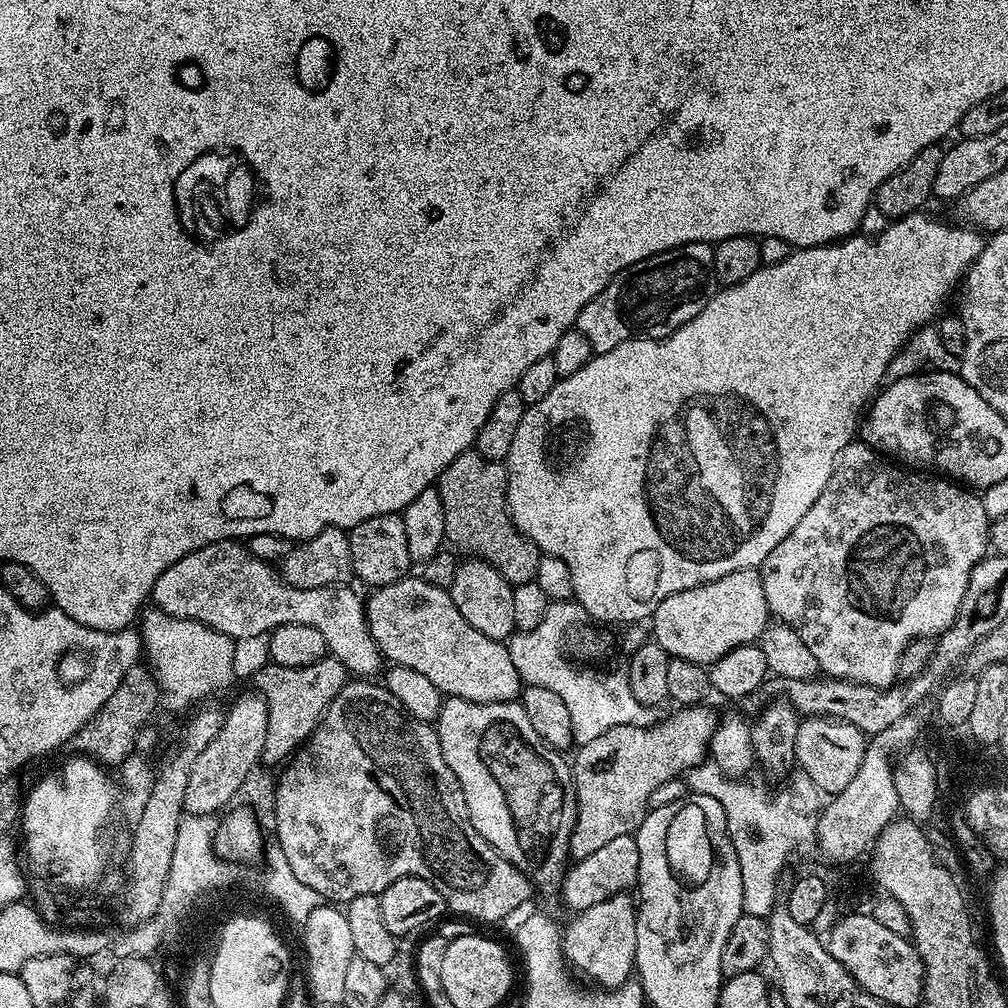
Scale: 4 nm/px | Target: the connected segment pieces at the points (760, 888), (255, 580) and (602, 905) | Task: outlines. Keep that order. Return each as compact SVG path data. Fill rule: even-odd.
M705 762L687 773L686 783L695 795L712 796L722 806L727 818L727 830L735 846L735 853L738 854L739 869L742 870L744 913L747 916L766 918L777 903L778 878L786 860L798 848L815 841L816 819L812 814L796 808L790 795L773 794L766 784L767 779L762 778L752 774L743 779L729 779L716 763Z
M223 540L214 542L210 546L202 546L202 550L194 550L178 562L174 562L174 566L170 566L170 570L163 572L158 582L154 582L150 600L159 611L174 618L197 620L200 624L231 636L235 641L271 633L278 625L290 622L299 622L301 626L314 626L314 630L319 630L322 638L326 638L329 653L335 660L342 662L342 666L347 668L353 677L372 678L375 677L374 674L379 670L380 664L382 665L380 648L368 629L365 601L362 596L360 600L359 594L351 592L350 589L351 587L348 586L314 590L295 588L282 582L277 569L269 561L254 558L254 554L250 554L243 543Z
M631 895L606 898L606 902L598 902L598 906L590 906L585 912L575 917L569 928L562 932L562 947L565 961L572 964L580 972L585 972L592 980L597 980L600 986L619 986L633 975L636 962L636 909L638 907Z

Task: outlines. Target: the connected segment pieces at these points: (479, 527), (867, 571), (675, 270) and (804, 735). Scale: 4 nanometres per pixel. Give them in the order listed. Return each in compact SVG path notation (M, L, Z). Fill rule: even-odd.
M475 450L466 451L446 466L438 487L446 522L444 538L461 557L485 560L513 586L535 580L542 553L512 525L508 513L508 470L503 463L482 458Z
M853 442L845 446L836 460L834 474L830 474L828 488L822 490L822 494L818 494L818 502L814 502L814 506L806 510L802 522L798 522L798 526L794 526L794 530L790 530L790 534L786 534L786 538L782 538L782 542L778 542L774 550L770 550L770 554L766 554L763 564L760 565L758 571L762 578L762 590L766 594L768 611L779 623L790 626L798 634L798 638L802 638L802 642L810 649L810 654L814 654L817 669L825 677L853 680L855 684L875 688L891 688L900 676L900 659L906 646L910 646L912 640L939 638L956 620L962 606L962 598L966 594L966 586L972 577L972 570L989 551L989 523L990 517L984 509L983 499L975 491L948 478L937 478L932 474L909 470L885 458L868 444Z
M683 244L673 251L660 252L642 262L634 262L619 272L593 300L586 302L582 314L578 314L576 319L575 331L586 334L586 342L590 342L596 354L614 350L614 346L627 340L663 340L690 322L690 318L702 311L708 299L718 291L716 275L712 273L712 249L712 244Z
M814 716L801 719L796 727L796 762L799 771L804 771L812 779L816 788L824 792L835 794L846 789L846 786L853 781L854 776L862 766L864 750L866 745L865 733L858 730L858 726L850 726L844 720L829 720L826 716Z

